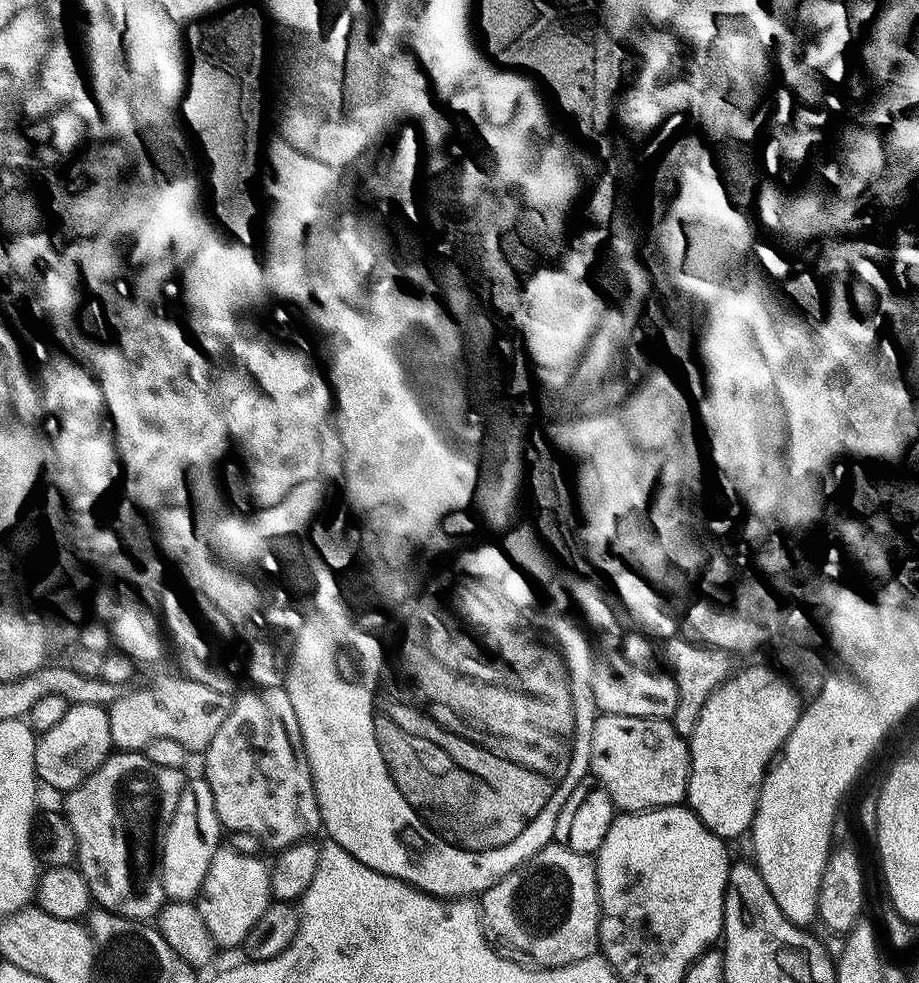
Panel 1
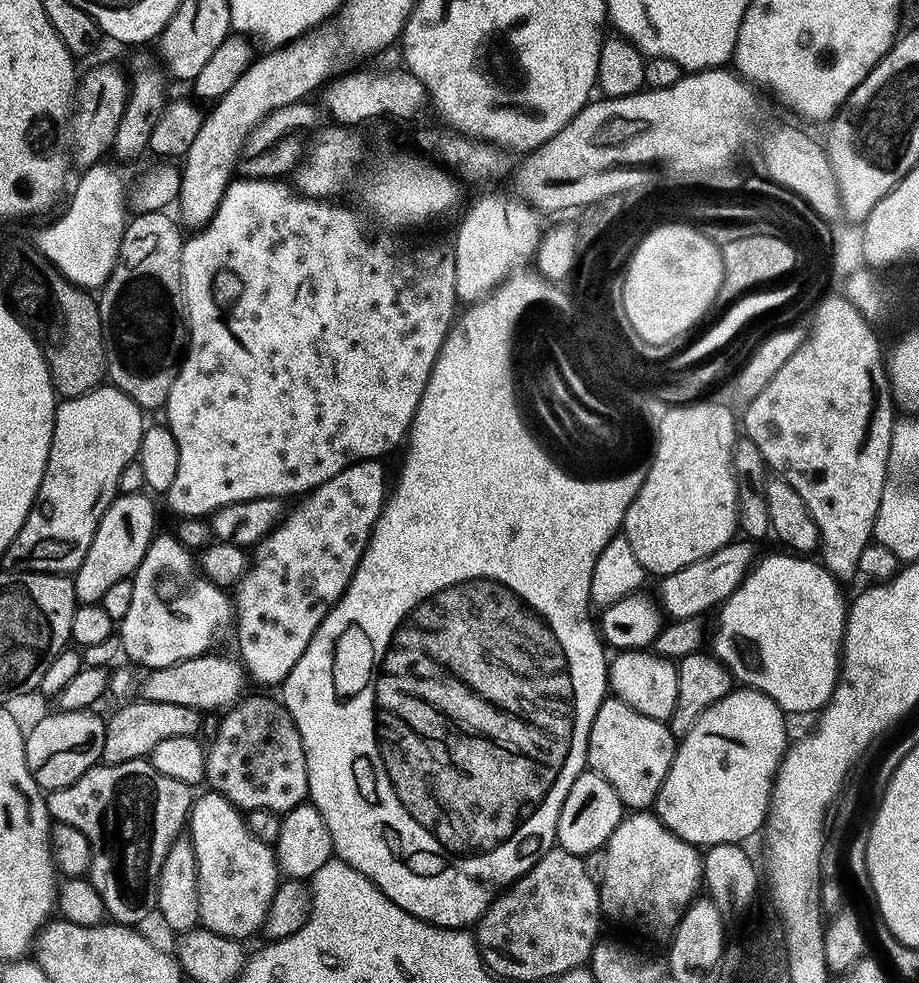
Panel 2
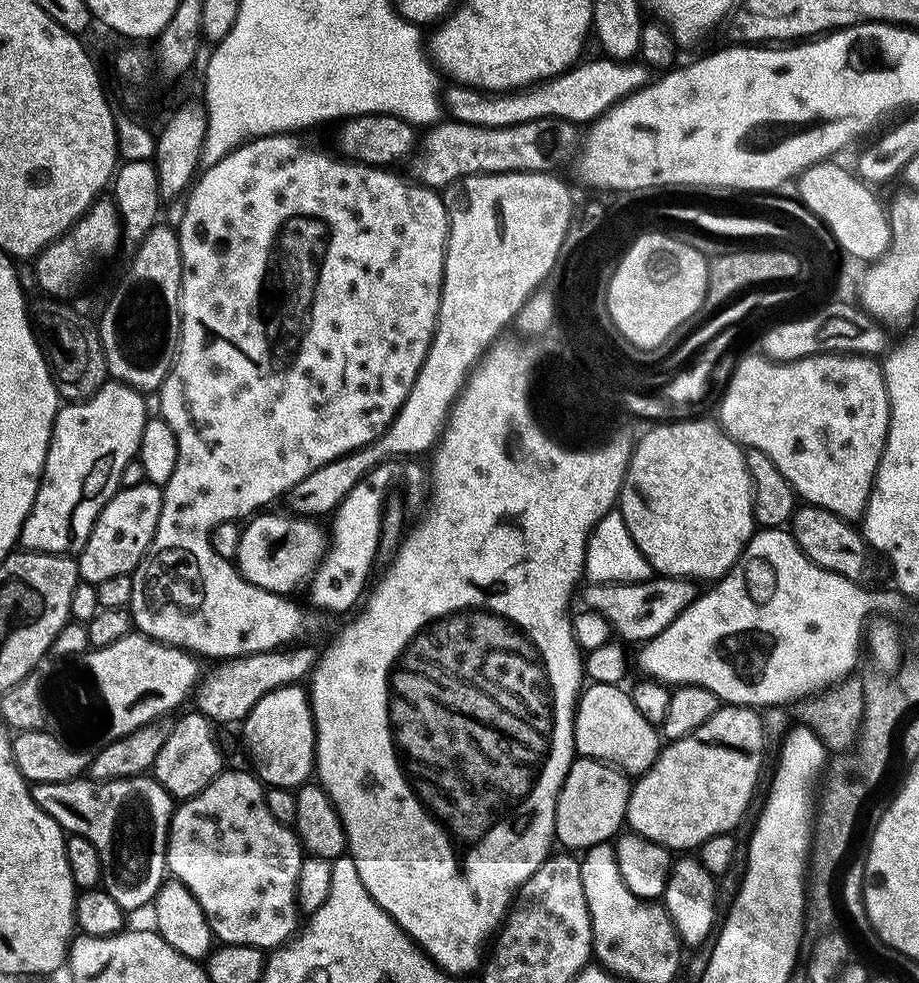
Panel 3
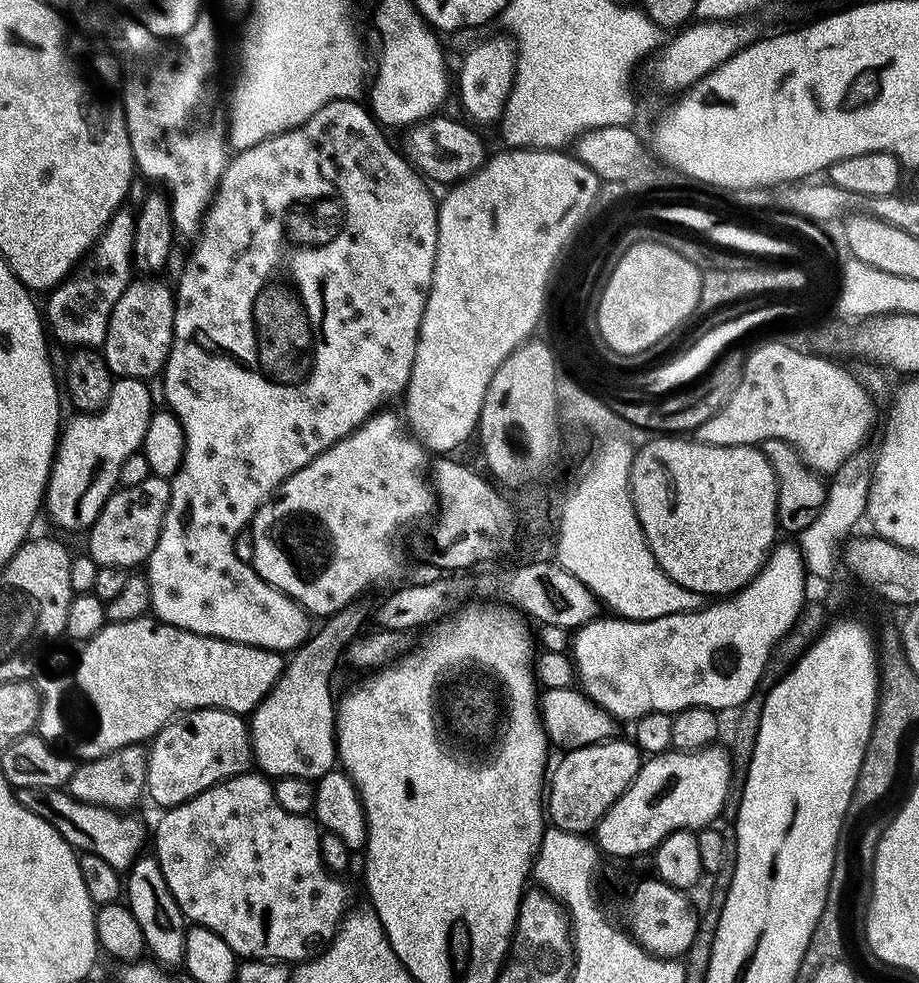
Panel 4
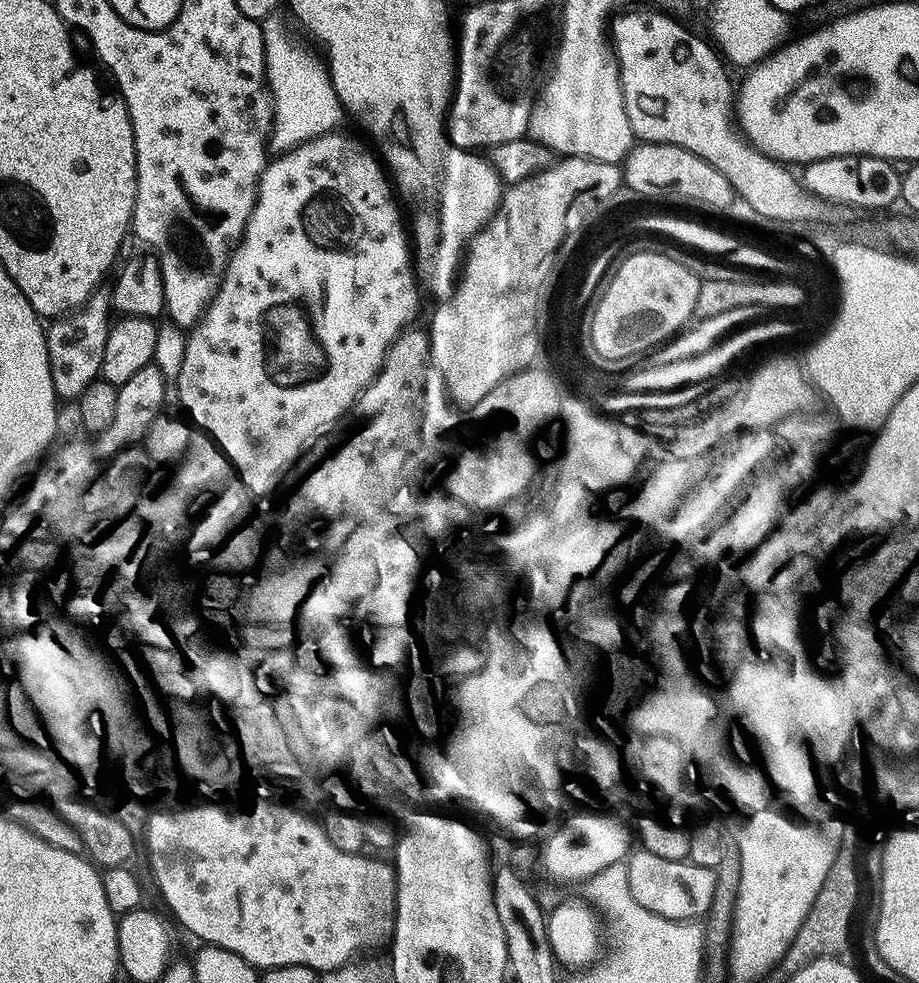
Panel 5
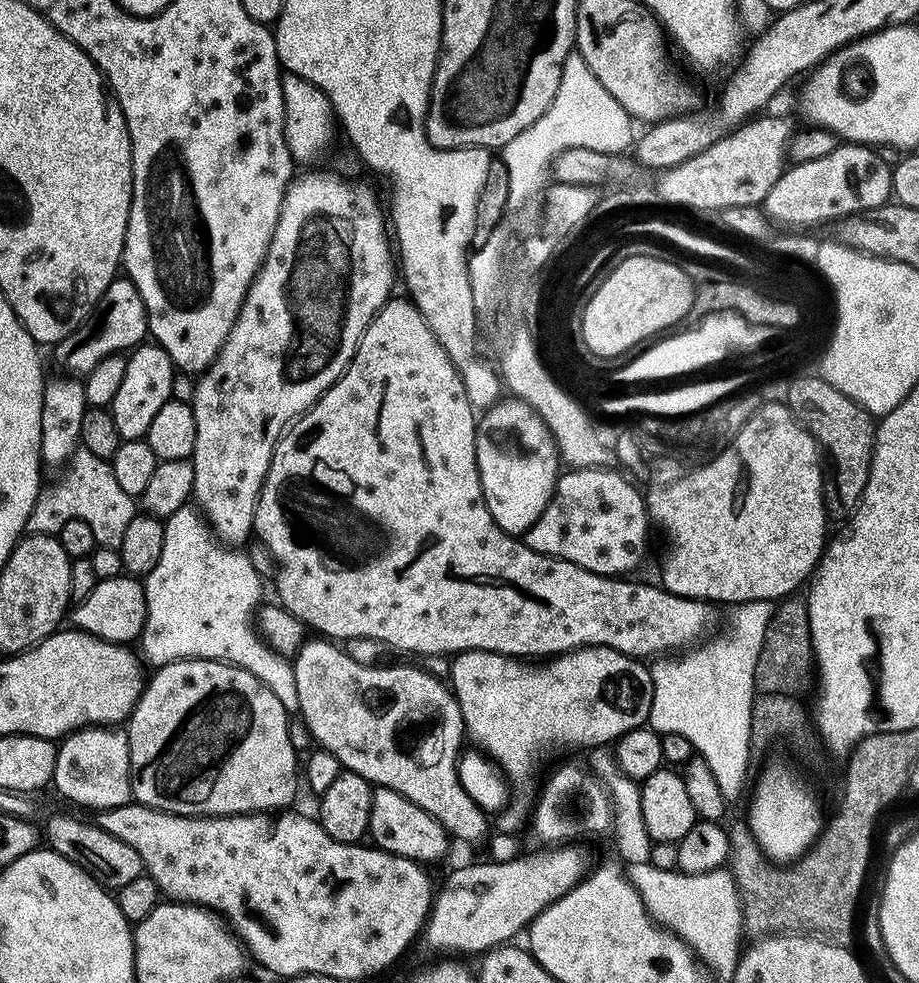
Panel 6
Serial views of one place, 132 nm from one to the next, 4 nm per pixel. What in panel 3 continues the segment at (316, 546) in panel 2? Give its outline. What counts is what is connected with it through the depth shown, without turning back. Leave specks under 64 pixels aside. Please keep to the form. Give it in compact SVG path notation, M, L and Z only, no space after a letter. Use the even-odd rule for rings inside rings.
M385 462L372 469L365 479L354 486L354 490L350 490L350 494L346 494L346 498L336 507L336 511L331 513L332 528L330 524L328 551L324 553L324 559L320 561L315 574L306 585L309 600L307 603L313 609L321 613L322 611L350 611L351 613L361 603L369 587L368 575L372 572L372 566L374 567L377 563L376 551L378 550L380 519L383 516L383 502L393 487L392 466L391 463Z

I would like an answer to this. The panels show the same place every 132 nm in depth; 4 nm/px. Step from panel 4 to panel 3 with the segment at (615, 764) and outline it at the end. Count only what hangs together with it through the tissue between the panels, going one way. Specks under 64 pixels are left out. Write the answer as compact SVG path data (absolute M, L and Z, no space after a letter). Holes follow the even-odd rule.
M585 756L573 759L570 770L560 781L560 793L556 799L555 839L559 843L561 840L568 850L585 850L596 844L609 843L621 831L619 828L625 827L631 793L629 777L619 768Z

